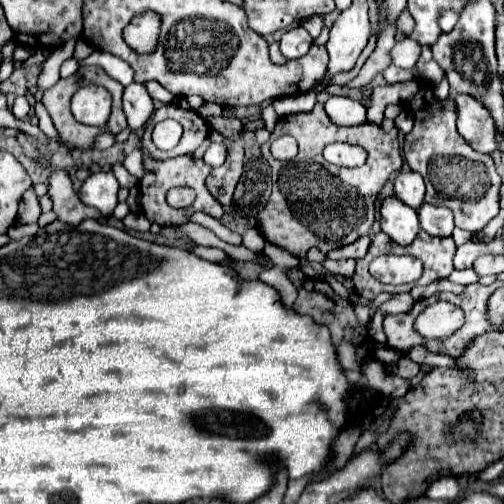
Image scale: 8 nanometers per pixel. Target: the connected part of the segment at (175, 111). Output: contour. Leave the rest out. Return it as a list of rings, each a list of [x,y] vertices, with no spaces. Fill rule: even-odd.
[[[166,104],[166,106],[158,108],[158,110],[152,114],[152,118],[148,120],[148,126],[146,126],[144,136],[142,136],[142,146],[148,148],[150,154],[190,154],[190,152],[196,150],[198,144],[204,142],[204,138],[206,138],[208,134],[210,134],[210,126],[208,126],[208,122],[206,122],[204,118],[200,118],[198,112],[194,112],[194,110],[184,110],[184,108],[180,108],[178,104]],[[166,118],[174,118],[174,120],[178,120],[178,122],[184,126],[184,134],[182,134],[178,146],[176,146],[174,150],[170,150],[170,152],[158,150],[158,148],[154,146],[154,142],[152,142],[152,130],[154,130],[154,126],[156,126],[158,122],[166,120]]]

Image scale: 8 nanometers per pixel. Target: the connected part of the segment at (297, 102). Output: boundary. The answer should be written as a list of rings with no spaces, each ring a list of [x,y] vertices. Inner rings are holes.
[[[312,90],[308,94],[274,100],[274,108],[276,108],[278,116],[296,114],[296,112],[308,112],[308,110],[314,108],[314,104],[316,104],[316,92],[312,92]]]

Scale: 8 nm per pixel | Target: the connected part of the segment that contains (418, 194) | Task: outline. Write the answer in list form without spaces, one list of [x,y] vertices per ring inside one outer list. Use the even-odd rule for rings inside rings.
[[[400,172],[394,180],[394,194],[408,206],[420,208],[424,202],[424,180],[418,172]]]

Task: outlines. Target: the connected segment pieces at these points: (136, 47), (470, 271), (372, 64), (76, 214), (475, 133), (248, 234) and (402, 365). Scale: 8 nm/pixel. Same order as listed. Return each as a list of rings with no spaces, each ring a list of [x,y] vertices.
[[[144,10],[136,14],[124,28],[124,40],[136,54],[140,56],[152,54],[158,48],[160,26],[162,26],[160,14],[156,14],[154,10]]]
[[[464,268],[464,270],[454,270],[452,274],[450,274],[450,280],[452,282],[456,282],[456,284],[474,284],[474,282],[478,282],[480,280],[480,276],[478,276],[478,272],[474,270],[474,268]]]
[[[396,24],[386,26],[384,32],[382,32],[382,36],[378,38],[378,44],[376,44],[376,50],[372,52],[372,56],[366,60],[366,64],[362,66],[362,70],[360,70],[360,74],[352,80],[352,82],[348,82],[346,84],[346,88],[350,88],[350,90],[362,90],[364,86],[368,86],[372,80],[374,80],[374,76],[376,74],[380,74],[380,72],[384,72],[388,66],[390,66],[390,48],[395,45],[397,28]]]
[[[52,172],[50,196],[54,200],[54,212],[62,222],[80,222],[84,218],[100,218],[100,212],[78,202],[78,196],[72,190],[72,182],[66,172]]]
[[[458,94],[456,104],[458,104],[458,132],[476,152],[492,154],[498,148],[498,142],[496,128],[488,110],[484,110],[484,106],[480,106],[480,102],[476,102],[468,94]]]
[[[256,228],[248,229],[243,235],[243,245],[254,252],[263,251],[265,244],[266,241]]]
[[[403,356],[397,363],[397,375],[411,380],[420,370],[420,365]]]

